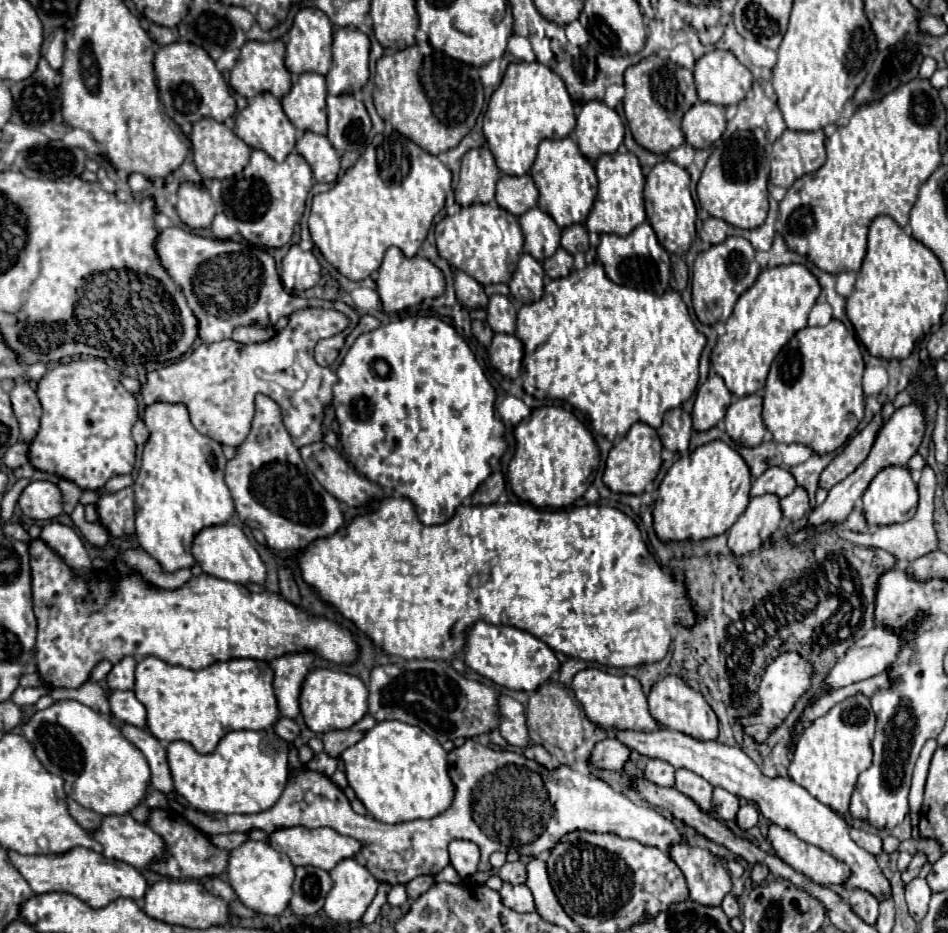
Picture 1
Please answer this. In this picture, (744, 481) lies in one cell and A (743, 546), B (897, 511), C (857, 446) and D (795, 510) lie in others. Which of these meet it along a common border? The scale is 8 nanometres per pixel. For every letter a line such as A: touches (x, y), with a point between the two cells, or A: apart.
A: touches (740, 515)
B: apart
C: apart
D: apart

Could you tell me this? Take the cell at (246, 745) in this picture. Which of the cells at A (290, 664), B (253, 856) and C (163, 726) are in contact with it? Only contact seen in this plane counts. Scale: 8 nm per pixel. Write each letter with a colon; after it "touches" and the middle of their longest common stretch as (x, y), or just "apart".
A: apart
B: apart
C: touches (218, 742)

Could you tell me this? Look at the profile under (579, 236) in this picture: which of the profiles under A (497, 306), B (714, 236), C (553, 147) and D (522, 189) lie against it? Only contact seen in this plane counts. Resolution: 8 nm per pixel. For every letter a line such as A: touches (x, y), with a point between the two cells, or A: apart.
A: apart
B: apart
C: touches (572, 223)
D: apart

